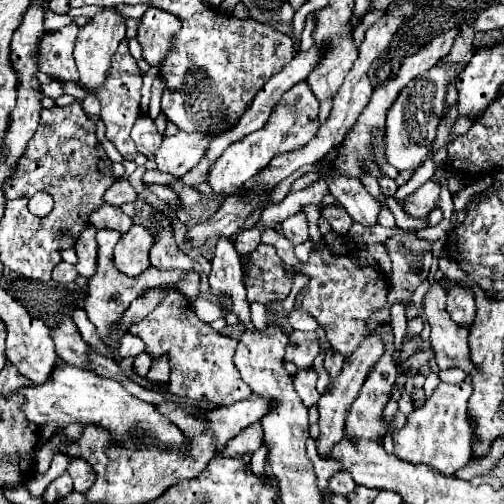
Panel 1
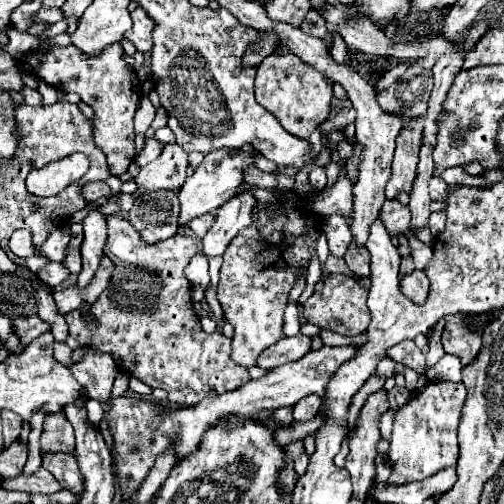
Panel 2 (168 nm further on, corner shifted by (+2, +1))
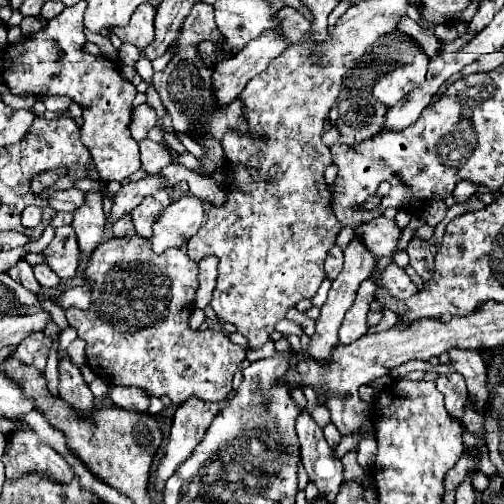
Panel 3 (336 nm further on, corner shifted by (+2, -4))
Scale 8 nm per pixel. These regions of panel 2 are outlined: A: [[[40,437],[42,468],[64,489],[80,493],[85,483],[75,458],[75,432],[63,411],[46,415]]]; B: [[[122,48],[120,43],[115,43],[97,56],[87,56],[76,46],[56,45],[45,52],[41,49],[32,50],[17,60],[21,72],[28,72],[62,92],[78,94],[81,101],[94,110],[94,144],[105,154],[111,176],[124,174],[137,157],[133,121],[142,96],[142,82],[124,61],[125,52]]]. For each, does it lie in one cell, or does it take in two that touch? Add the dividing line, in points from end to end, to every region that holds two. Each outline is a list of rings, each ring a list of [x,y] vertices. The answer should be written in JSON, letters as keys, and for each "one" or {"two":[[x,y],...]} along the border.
{"A":{"two":[[41,451],[62,451],[74,455]]},"B":"one"}

